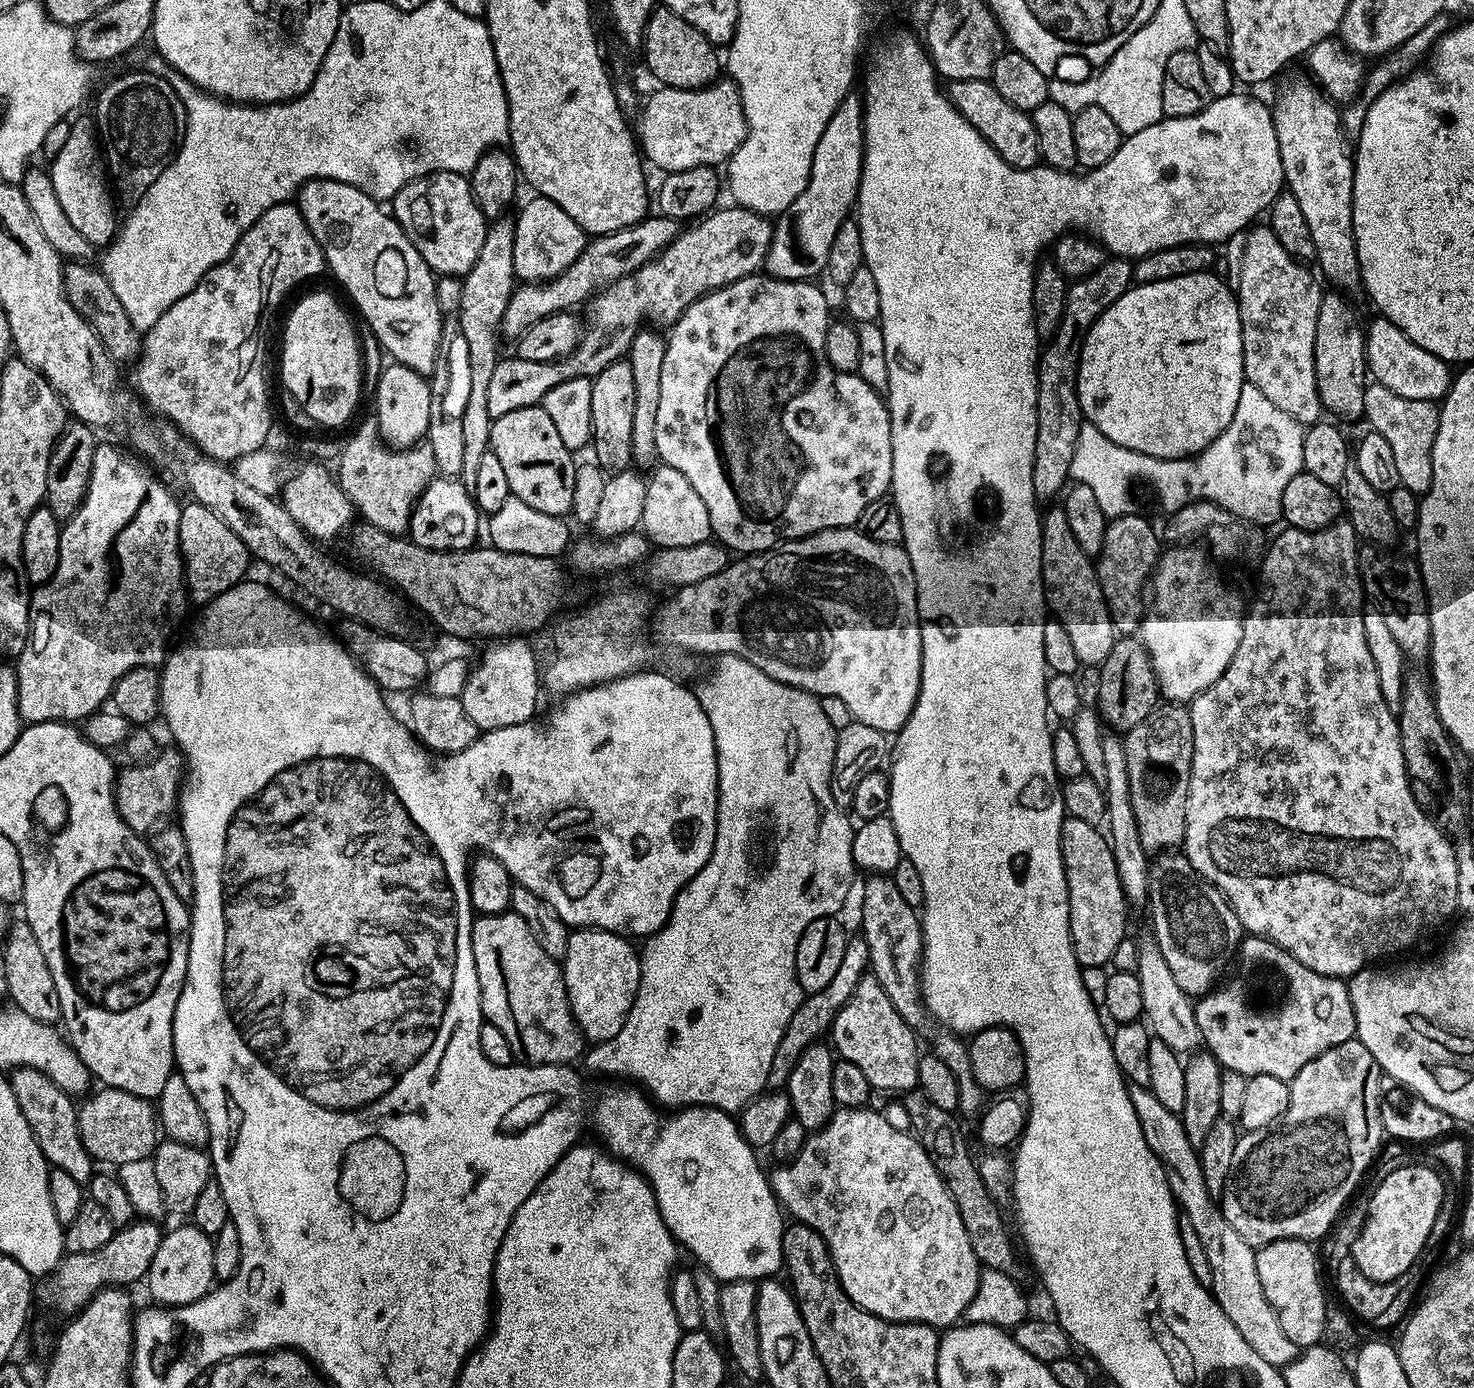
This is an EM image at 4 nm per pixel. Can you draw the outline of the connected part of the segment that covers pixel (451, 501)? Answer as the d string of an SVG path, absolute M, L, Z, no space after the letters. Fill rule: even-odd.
M437 478L430 482L430 486L426 486L426 490L418 498L408 532L413 542L426 550L464 552L477 543L476 535L479 532L481 535L482 513L476 507L473 493L463 480Z

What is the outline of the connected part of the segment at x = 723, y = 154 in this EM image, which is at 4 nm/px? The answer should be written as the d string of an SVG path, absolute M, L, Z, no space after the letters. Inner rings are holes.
M717 79L706 88L660 86L657 89L645 104L643 101L642 111L639 113L640 128L638 124L638 144L651 167L653 164L654 167L661 168L661 173L667 174L678 170L690 170L694 166L720 166L732 159L732 155L738 150L738 146L742 146L746 138L748 123L744 117L740 92L731 79Z

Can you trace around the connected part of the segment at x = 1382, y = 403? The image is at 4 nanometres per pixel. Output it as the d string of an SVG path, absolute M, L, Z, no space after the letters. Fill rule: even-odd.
M1375 382L1369 383L1364 390L1363 419L1368 420L1371 431L1382 434L1394 453L1400 484L1406 490L1417 494L1429 492L1432 488L1432 451L1434 438L1440 425L1440 409L1431 400L1402 398L1394 390Z

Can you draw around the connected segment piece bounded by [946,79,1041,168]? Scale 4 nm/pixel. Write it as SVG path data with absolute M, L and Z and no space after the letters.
M991 79L986 80L954 80L947 85L946 95L952 104L990 142L1005 162L1015 168L1034 168L1041 163L1038 146L1038 130L1034 130L1034 122L1029 113L1018 110L1018 106L1010 106L998 90L994 90Z

